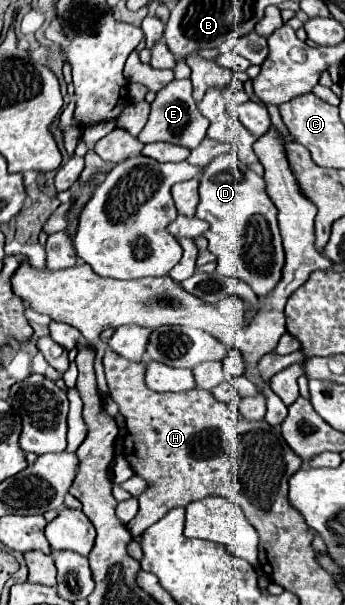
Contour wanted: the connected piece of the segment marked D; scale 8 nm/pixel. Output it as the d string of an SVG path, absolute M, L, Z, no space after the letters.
M222 154L214 158L200 176L200 202L196 208L196 216L210 224L204 238L208 240L208 250L218 256L216 272L222 276L234 276L244 280L258 296L266 296L280 282L282 266L284 266L284 248L282 236L276 222L276 208L266 194L264 180L254 170L244 166L236 154Z

